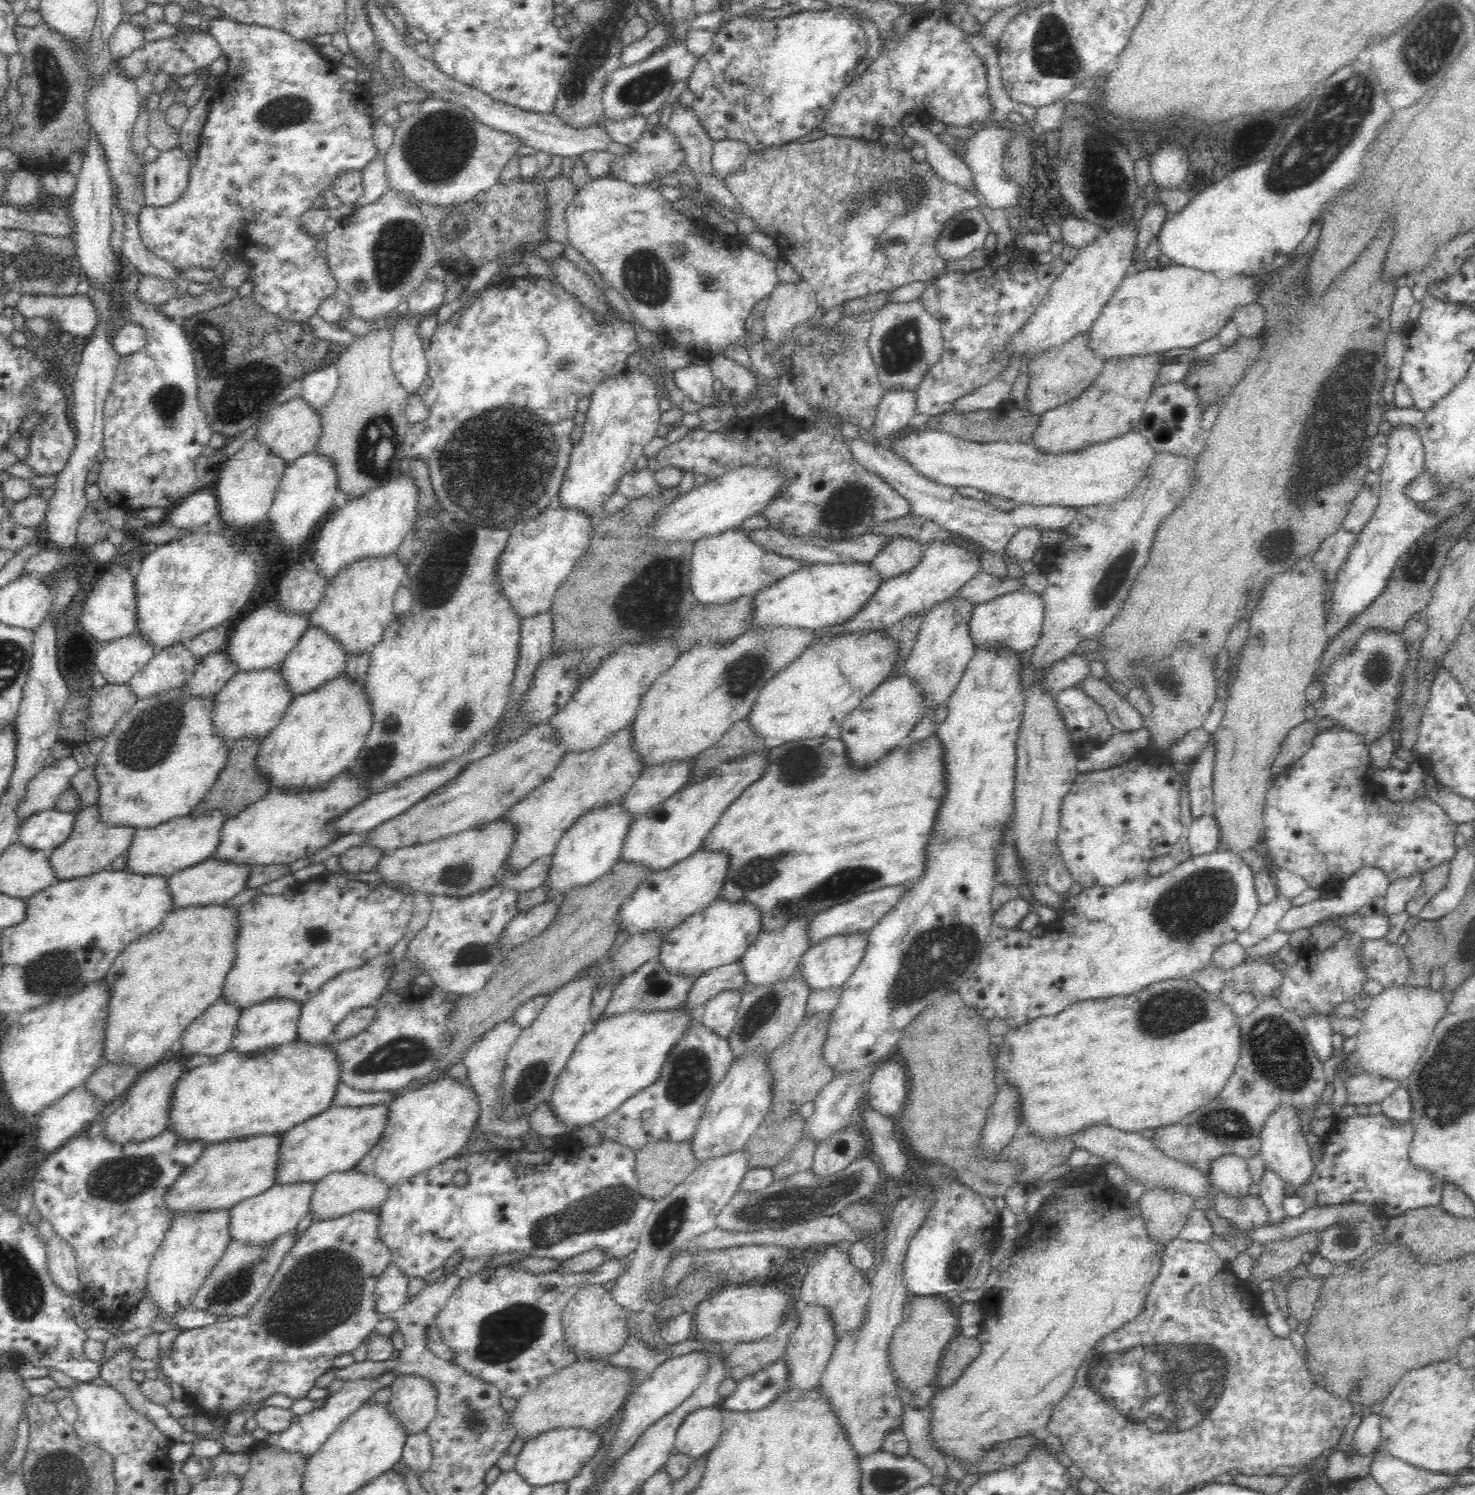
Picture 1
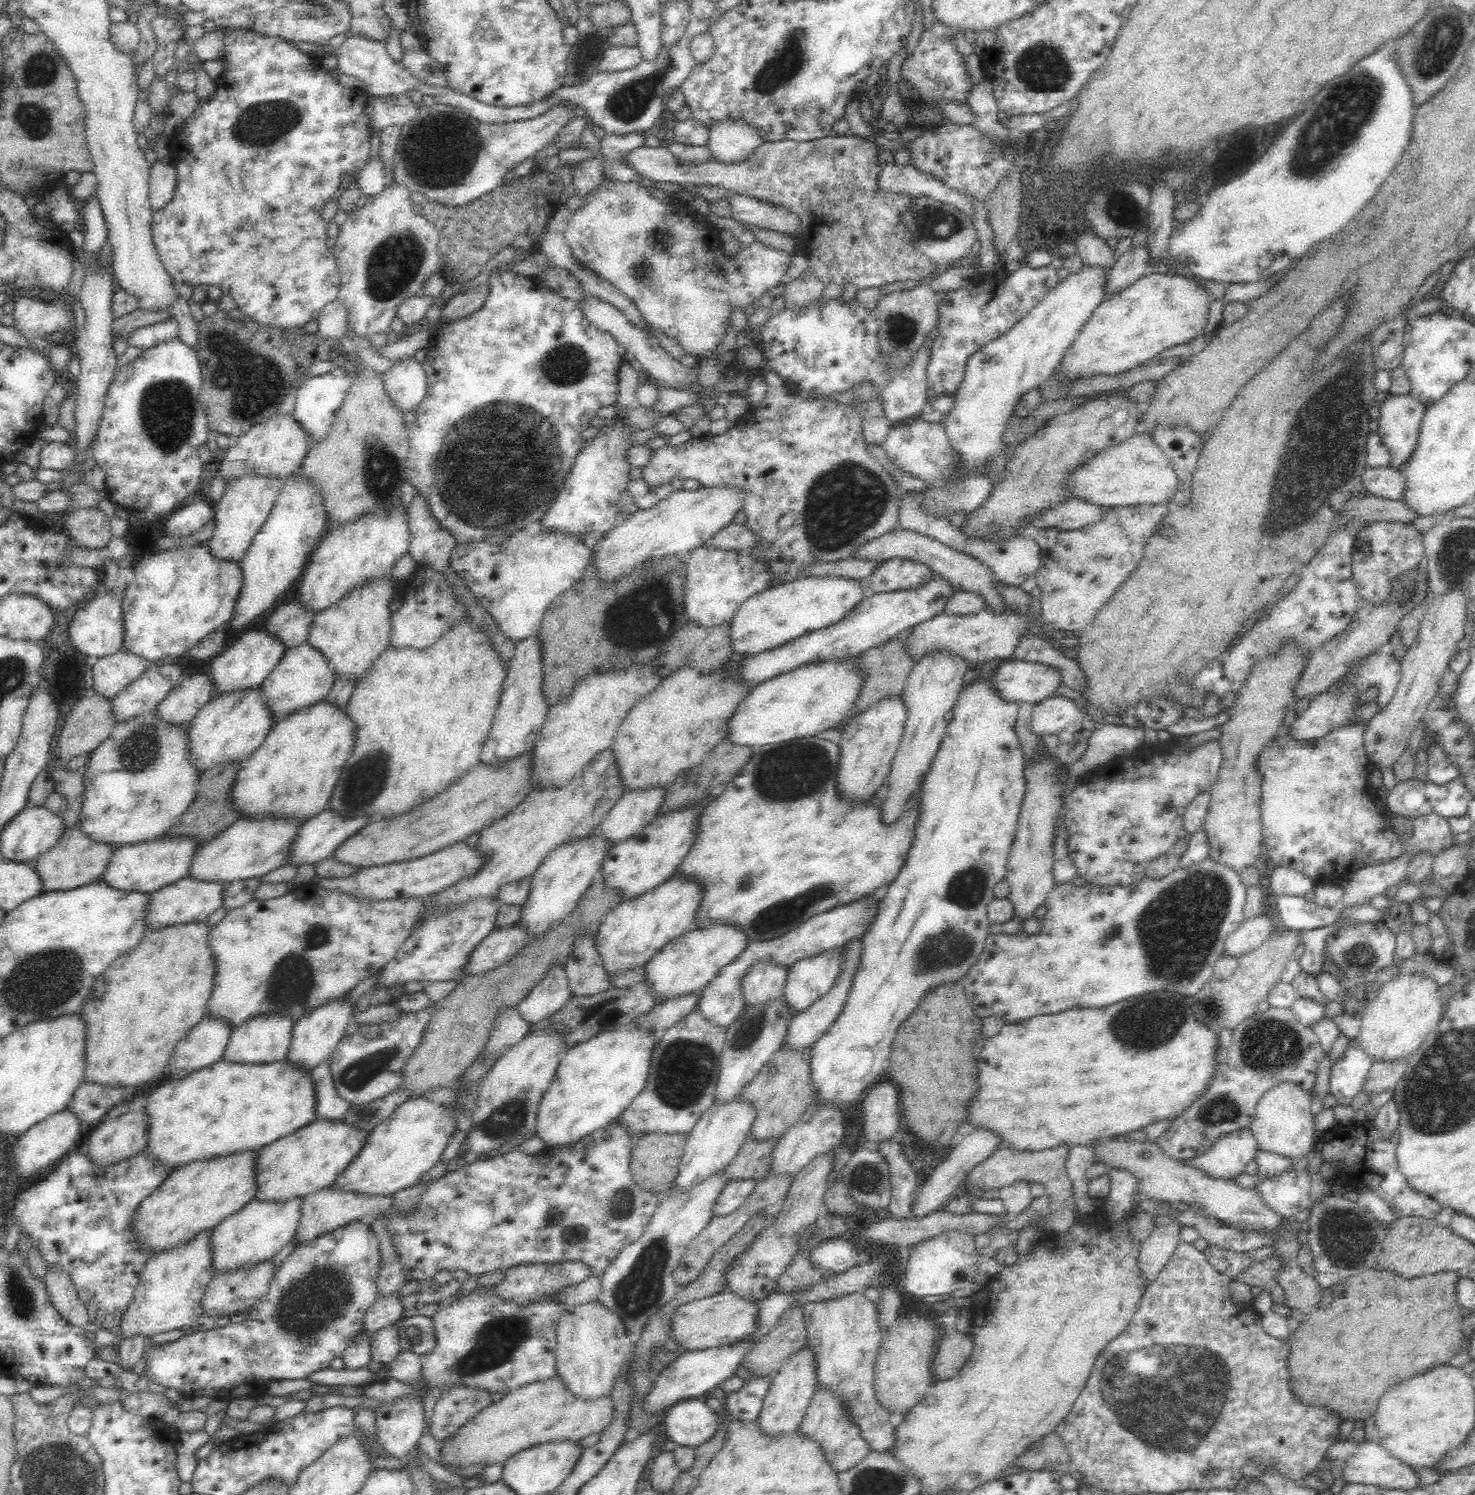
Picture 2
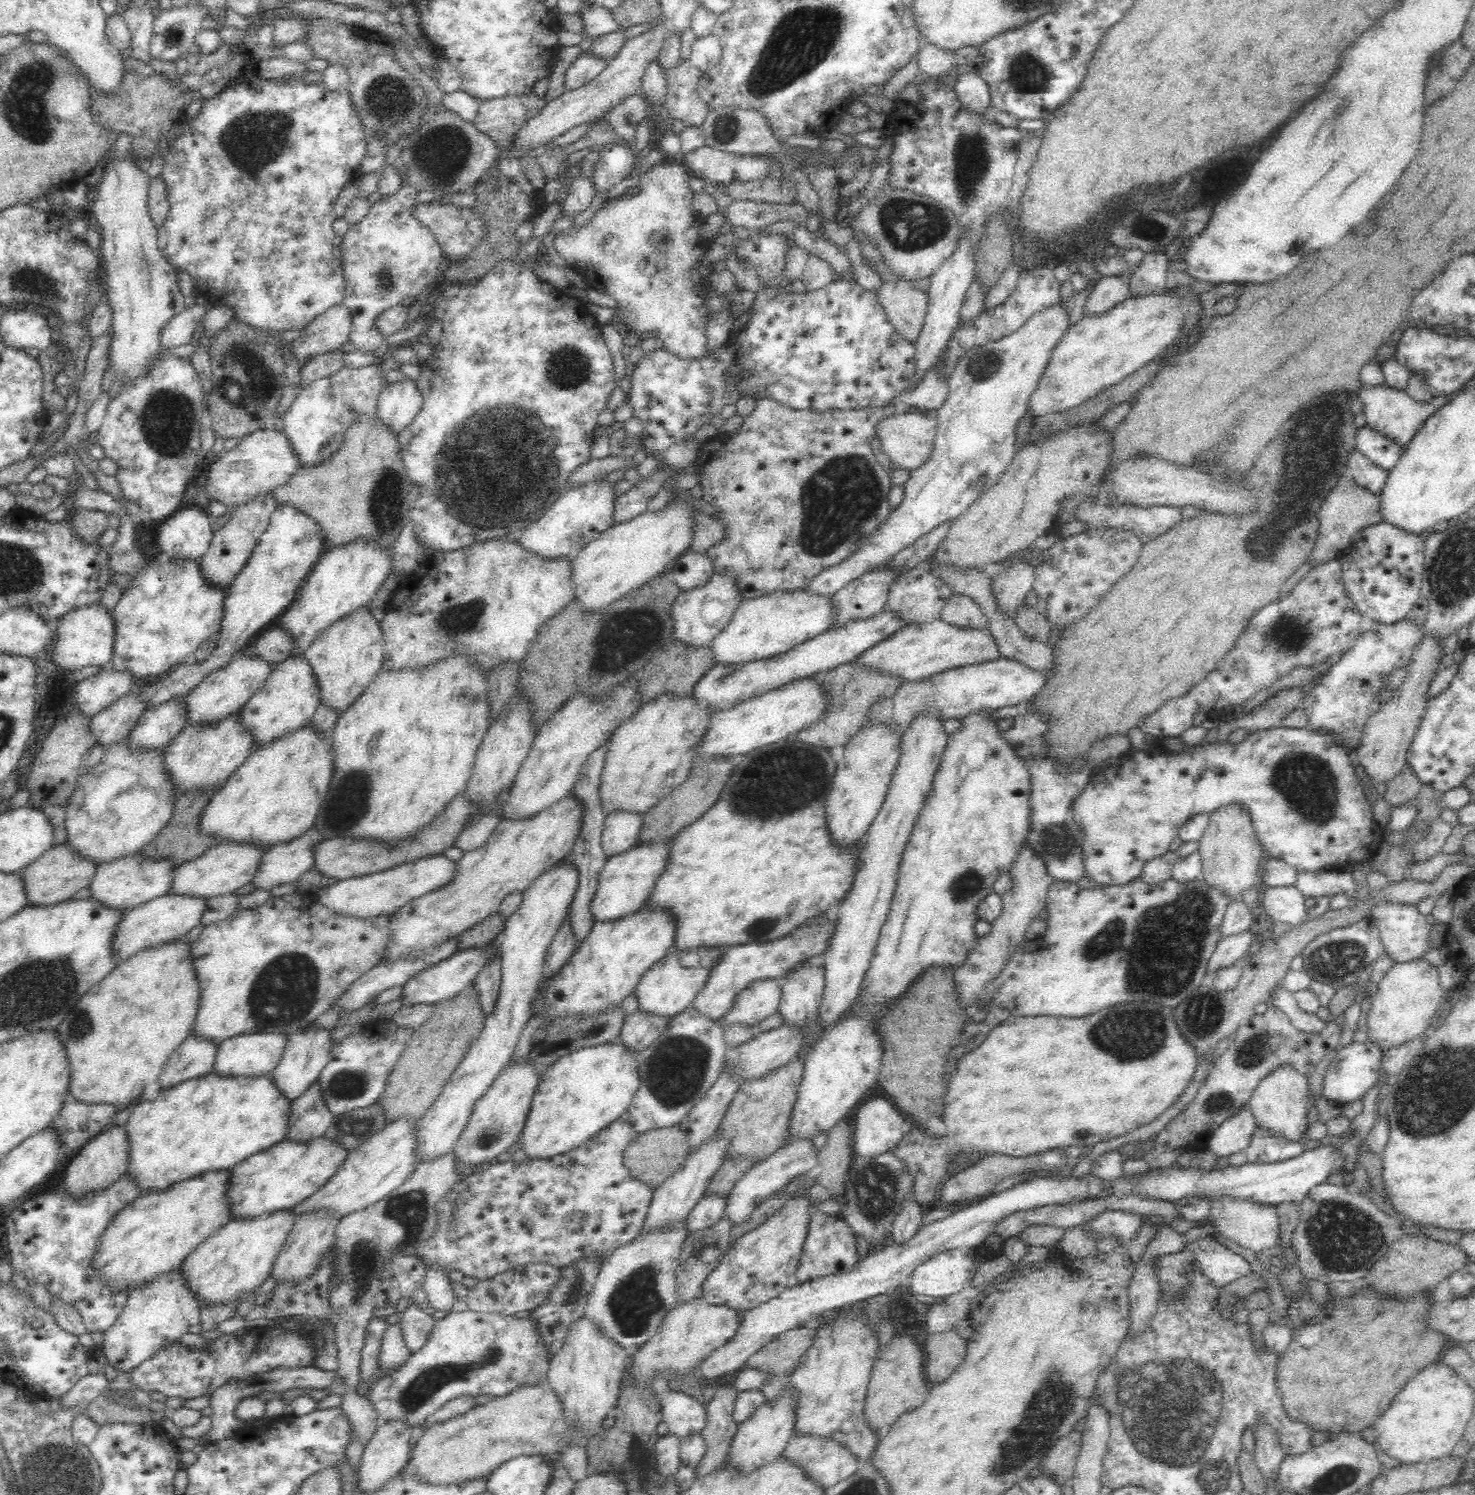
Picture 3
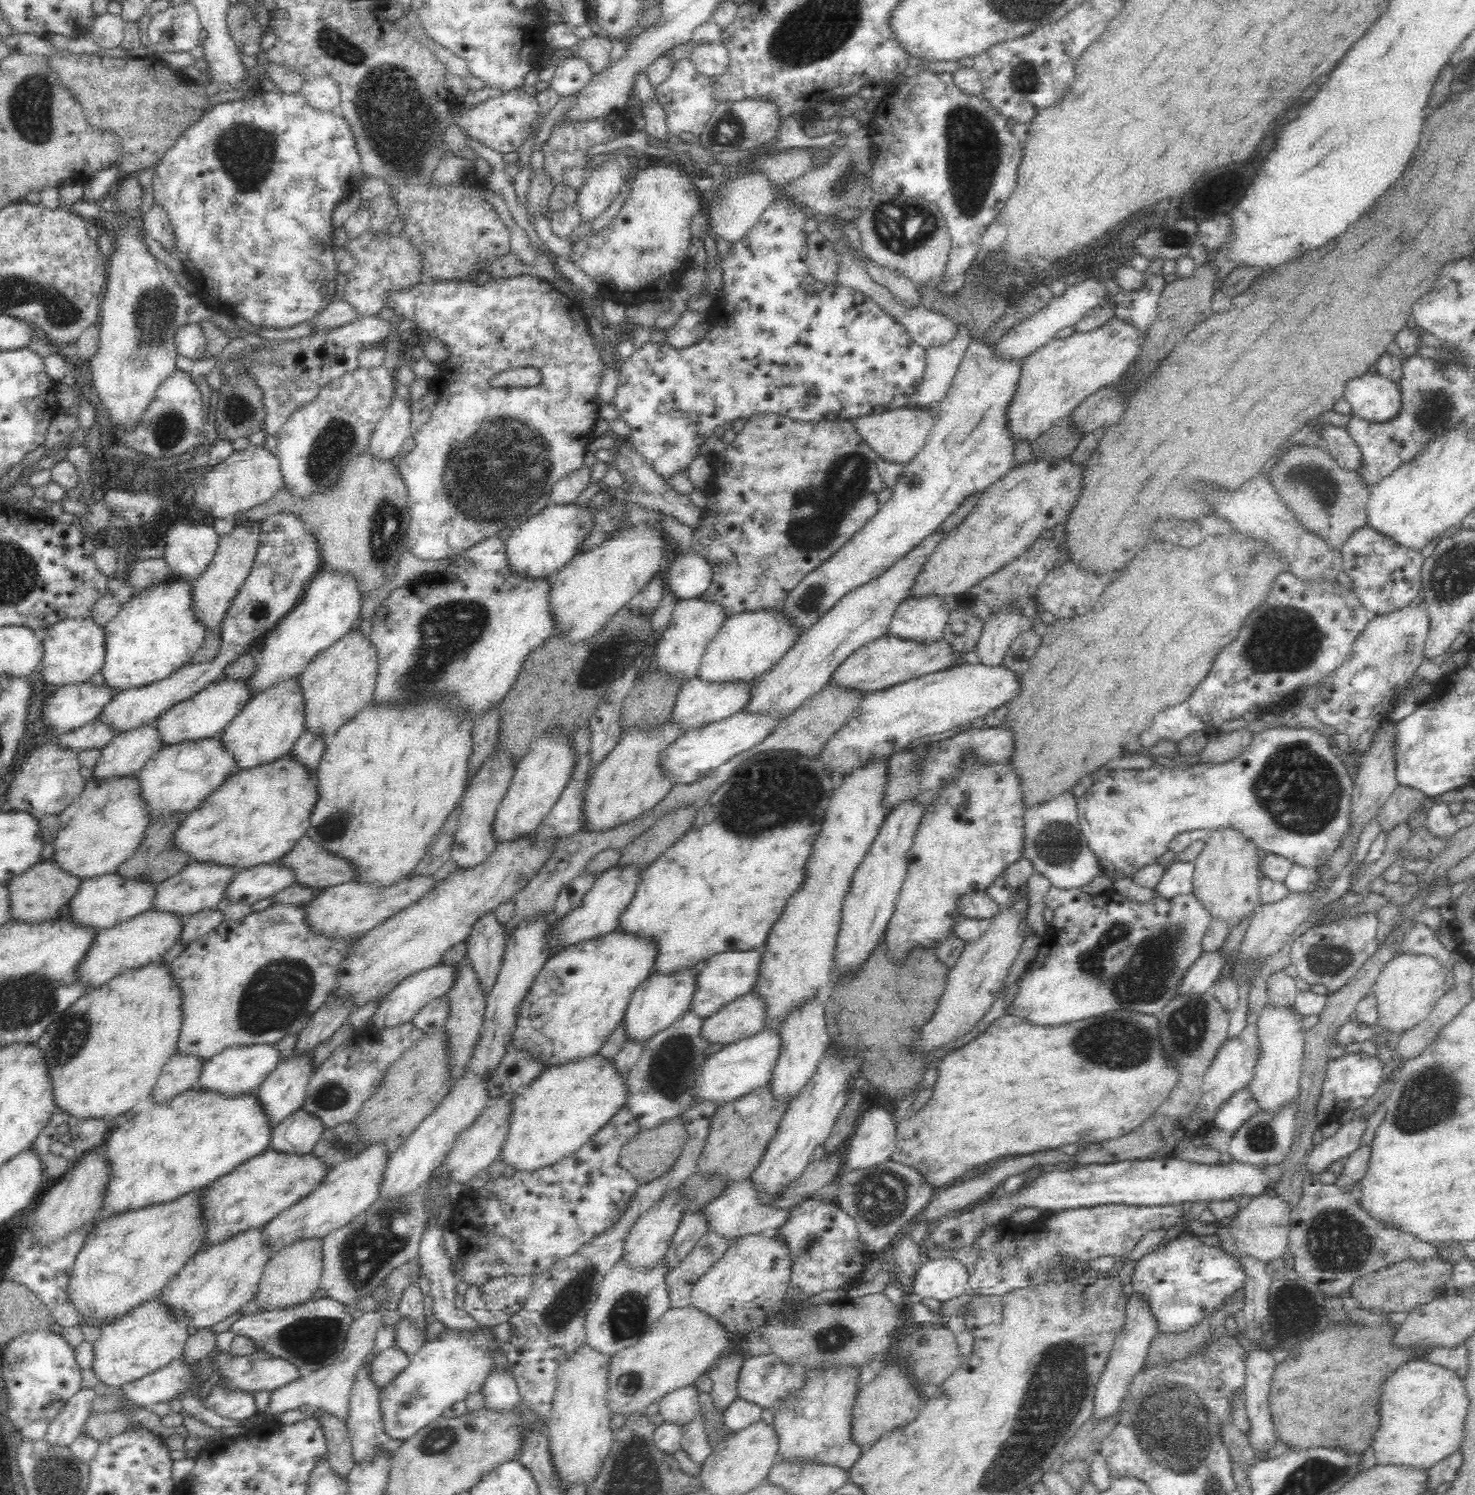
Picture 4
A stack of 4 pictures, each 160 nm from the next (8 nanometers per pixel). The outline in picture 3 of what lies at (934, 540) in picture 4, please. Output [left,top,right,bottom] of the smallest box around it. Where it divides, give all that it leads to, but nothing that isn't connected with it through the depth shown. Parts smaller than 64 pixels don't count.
[832,570,898,625]

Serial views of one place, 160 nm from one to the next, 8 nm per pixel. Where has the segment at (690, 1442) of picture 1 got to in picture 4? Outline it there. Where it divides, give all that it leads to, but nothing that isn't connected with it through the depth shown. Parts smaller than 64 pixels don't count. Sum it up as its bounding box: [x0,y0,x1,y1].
[658,1385,701,1427]

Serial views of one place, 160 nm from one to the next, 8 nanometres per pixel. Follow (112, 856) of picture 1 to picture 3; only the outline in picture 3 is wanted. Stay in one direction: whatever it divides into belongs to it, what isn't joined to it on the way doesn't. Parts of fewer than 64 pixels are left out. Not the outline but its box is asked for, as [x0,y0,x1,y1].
[20,841,97,905]

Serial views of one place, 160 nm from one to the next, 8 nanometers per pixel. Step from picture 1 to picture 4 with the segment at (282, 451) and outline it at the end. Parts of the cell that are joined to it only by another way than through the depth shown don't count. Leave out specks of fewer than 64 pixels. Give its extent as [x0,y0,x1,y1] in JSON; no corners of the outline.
[193,443,285,519]

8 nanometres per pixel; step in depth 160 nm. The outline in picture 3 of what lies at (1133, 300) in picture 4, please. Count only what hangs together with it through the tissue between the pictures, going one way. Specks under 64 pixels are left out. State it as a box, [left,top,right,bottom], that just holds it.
[1130,247,1168,295]

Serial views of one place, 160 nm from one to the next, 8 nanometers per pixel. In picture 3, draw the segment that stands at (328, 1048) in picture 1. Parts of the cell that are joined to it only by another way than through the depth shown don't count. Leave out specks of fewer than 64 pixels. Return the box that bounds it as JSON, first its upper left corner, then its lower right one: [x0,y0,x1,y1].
[125,1071,294,1194]

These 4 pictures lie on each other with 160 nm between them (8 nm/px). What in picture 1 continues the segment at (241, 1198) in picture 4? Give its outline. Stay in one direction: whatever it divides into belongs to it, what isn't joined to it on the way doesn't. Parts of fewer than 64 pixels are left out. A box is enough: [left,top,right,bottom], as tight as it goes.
[276,1103,390,1183]

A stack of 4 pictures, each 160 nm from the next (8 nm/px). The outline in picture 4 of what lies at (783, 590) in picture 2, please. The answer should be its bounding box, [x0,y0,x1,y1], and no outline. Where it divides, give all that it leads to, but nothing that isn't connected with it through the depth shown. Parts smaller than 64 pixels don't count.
[696,608,804,681]

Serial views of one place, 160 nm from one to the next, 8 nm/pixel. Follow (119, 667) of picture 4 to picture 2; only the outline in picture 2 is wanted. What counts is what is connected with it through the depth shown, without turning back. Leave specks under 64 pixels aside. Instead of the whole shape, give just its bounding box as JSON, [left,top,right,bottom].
[122,544,244,662]

